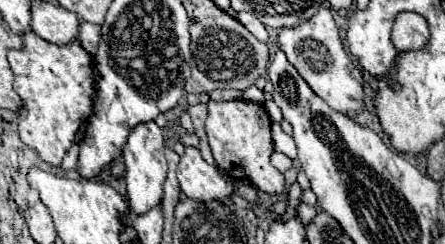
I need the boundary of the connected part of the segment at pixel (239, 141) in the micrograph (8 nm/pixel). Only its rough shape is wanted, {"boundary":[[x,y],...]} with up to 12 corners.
{"boundary":[[208,101],[216,163],[258,191],[284,193],[270,165],[270,119],[252,101]]}

